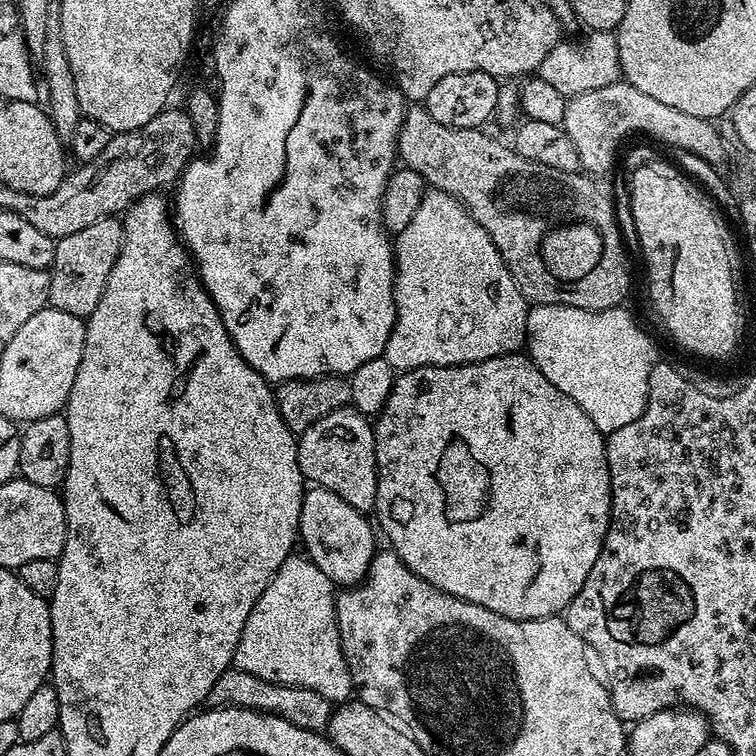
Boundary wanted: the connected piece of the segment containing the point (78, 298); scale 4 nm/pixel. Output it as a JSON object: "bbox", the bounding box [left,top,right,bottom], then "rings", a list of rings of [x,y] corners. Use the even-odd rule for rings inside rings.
{"bbox":[48,216,124,318],"rings":[[[108,216],[83,227],[76,234],[56,240],[56,253],[51,266],[50,294],[48,303],[53,308],[62,310],[66,314],[74,314],[86,318],[98,306],[102,294],[106,290],[106,282],[110,282],[110,270],[114,270],[114,262],[118,262],[118,254],[124,245],[124,226],[116,216]]]}

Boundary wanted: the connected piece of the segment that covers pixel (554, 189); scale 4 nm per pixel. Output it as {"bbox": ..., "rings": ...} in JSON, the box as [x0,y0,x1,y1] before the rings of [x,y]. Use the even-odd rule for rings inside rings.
{"bbox":[396,106,632,312],"rings":[[[412,106],[405,111],[404,121],[396,139],[396,154],[403,167],[414,170],[418,175],[423,176],[433,189],[450,194],[468,209],[469,214],[480,223],[482,230],[486,230],[486,234],[490,234],[494,246],[502,254],[502,258],[506,262],[510,274],[516,280],[516,285],[520,287],[520,293],[524,295],[525,300],[533,305],[565,304],[566,306],[574,306],[582,310],[594,310],[595,312],[621,307],[625,303],[624,299],[627,298],[628,291],[632,288],[632,268],[628,265],[627,254],[624,253],[624,240],[620,237],[619,226],[616,225],[616,212],[612,209],[611,198],[592,181],[595,179],[591,175],[580,172],[563,172],[562,170],[554,170],[550,166],[542,166],[530,158],[522,158],[522,154],[518,154],[515,147],[508,145],[507,148],[502,141],[495,140],[494,137],[487,136],[486,133],[487,131],[479,128],[442,126],[442,122],[430,118],[427,107]]]}

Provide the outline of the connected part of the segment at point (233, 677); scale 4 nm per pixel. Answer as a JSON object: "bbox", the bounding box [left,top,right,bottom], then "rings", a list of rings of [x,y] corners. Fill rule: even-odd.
{"bbox":[207,666,334,733],"rings":[[[235,666],[227,668],[210,686],[207,703],[212,706],[235,706],[253,708],[256,712],[274,714],[278,718],[286,718],[293,726],[302,726],[302,730],[323,733],[328,727],[334,711],[333,701],[322,698],[318,690],[306,690],[302,686],[286,686],[278,682],[266,682],[266,678],[258,678],[258,674],[246,674],[246,670],[238,670]]]}

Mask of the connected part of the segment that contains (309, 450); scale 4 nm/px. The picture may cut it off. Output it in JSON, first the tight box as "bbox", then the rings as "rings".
{"bbox":[296,406,378,514],"rings":[[[349,406],[330,410],[330,414],[318,418],[318,422],[311,424],[305,432],[299,433],[296,457],[298,458],[300,472],[309,485],[325,488],[334,494],[338,494],[338,498],[342,498],[342,502],[350,502],[350,506],[354,506],[354,510],[359,512],[368,514],[375,509],[376,495],[378,494],[376,434],[373,421],[365,416],[359,408]]]}

